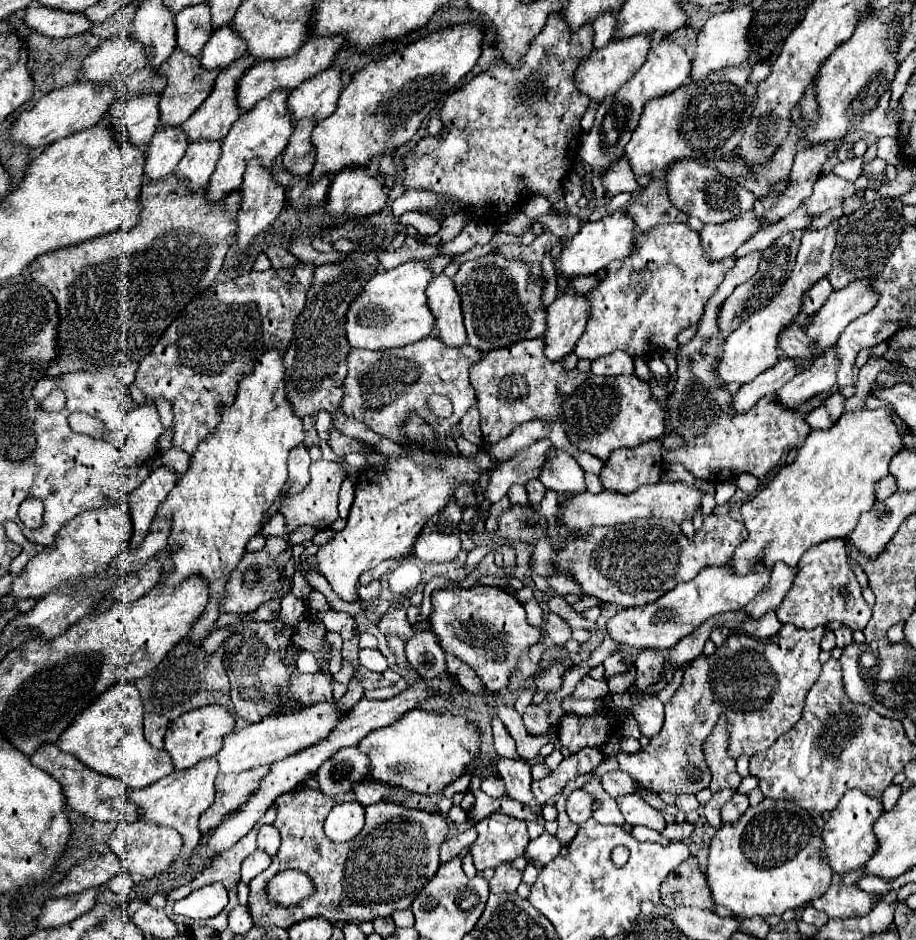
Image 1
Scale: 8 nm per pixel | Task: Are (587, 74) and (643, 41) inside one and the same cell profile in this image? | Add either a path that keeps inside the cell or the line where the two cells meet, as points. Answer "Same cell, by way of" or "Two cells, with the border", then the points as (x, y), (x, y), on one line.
Same cell, by way of (600, 68), (610, 62)

